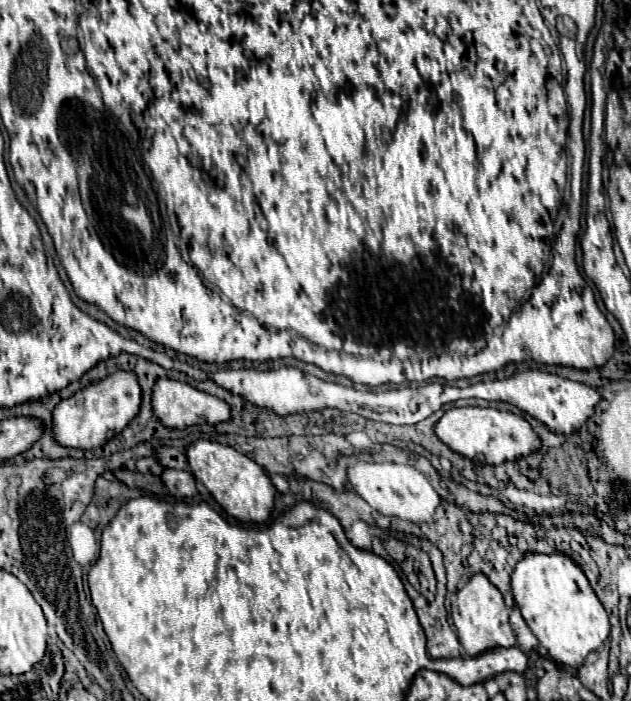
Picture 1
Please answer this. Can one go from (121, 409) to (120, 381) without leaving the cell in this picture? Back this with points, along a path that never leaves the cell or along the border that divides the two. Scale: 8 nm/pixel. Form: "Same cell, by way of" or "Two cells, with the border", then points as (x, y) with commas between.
Same cell, by way of (119, 395)

